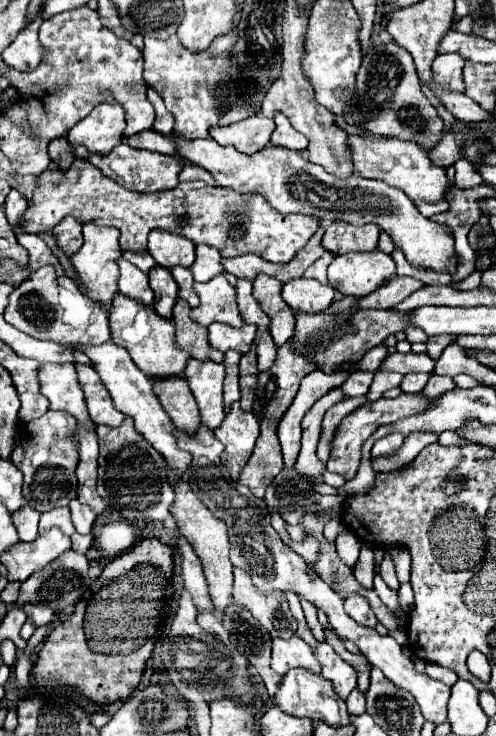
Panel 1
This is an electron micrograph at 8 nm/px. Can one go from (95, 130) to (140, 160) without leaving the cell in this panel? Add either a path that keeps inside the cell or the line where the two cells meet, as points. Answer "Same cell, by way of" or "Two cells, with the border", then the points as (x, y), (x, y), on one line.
Two cells, with the border (73, 146), (82, 146), (85, 147), (90, 153), (95, 153), (104, 156), (108, 155), (108, 153), (112, 151), (114, 147), (117, 147), (124, 140)

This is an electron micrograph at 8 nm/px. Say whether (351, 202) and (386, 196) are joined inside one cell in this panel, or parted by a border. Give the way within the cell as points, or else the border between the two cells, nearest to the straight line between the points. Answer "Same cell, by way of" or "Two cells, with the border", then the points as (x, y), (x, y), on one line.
Same cell, by way of (368, 199)

